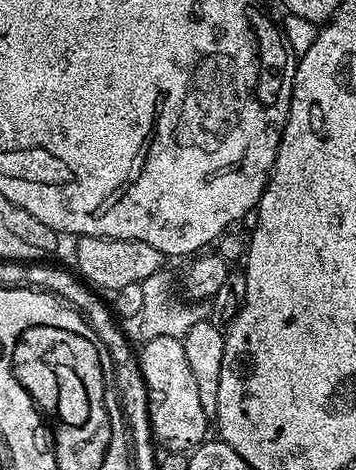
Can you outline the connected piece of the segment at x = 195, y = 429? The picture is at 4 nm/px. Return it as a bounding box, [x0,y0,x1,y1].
[137,336,208,451]

